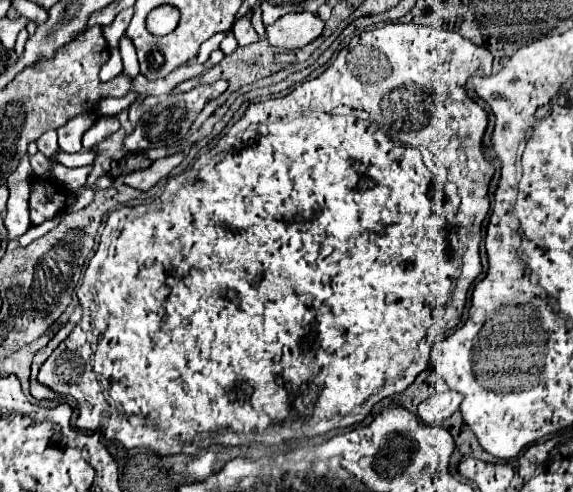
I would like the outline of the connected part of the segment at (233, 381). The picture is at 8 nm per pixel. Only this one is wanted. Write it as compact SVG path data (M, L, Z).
M387 23L385 27L355 35L315 81L305 81L285 97L251 105L243 119L239 119L213 149L203 153L191 169L171 177L157 199L145 201L137 207L121 207L109 215L99 247L89 259L83 283L77 289L79 305L83 309L81 320L41 365L37 381L53 389L59 397L73 397L77 401L77 429L101 431L107 439L123 443L125 449L147 447L163 456L177 453L195 455L211 445L277 445L287 439L315 437L331 429L345 429L361 423L373 407L365 405L369 397L375 395L375 403L379 403L383 397L401 393L427 367L429 359L415 359L417 343L421 343L427 329L437 327L437 323L439 339L458 325L467 301L467 291L481 273L481 223L489 213L487 195L495 167L483 153L483 135L489 123L487 111L467 95L465 85L473 73L491 63L493 55L485 47L463 39L457 31L415 23Z

